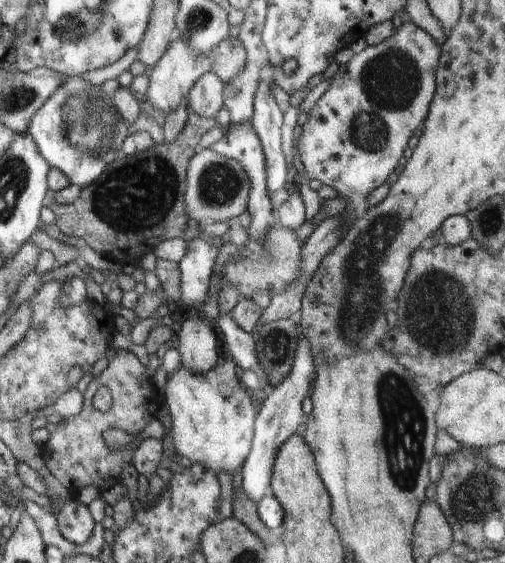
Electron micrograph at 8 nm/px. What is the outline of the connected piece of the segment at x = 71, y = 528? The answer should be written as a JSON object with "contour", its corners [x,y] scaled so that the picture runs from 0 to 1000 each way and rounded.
{"contour":[[[149,883],[133,886],[109,917],[117,943],[133,961],[160,968],[180,954],[188,927],[172,897]]]}

